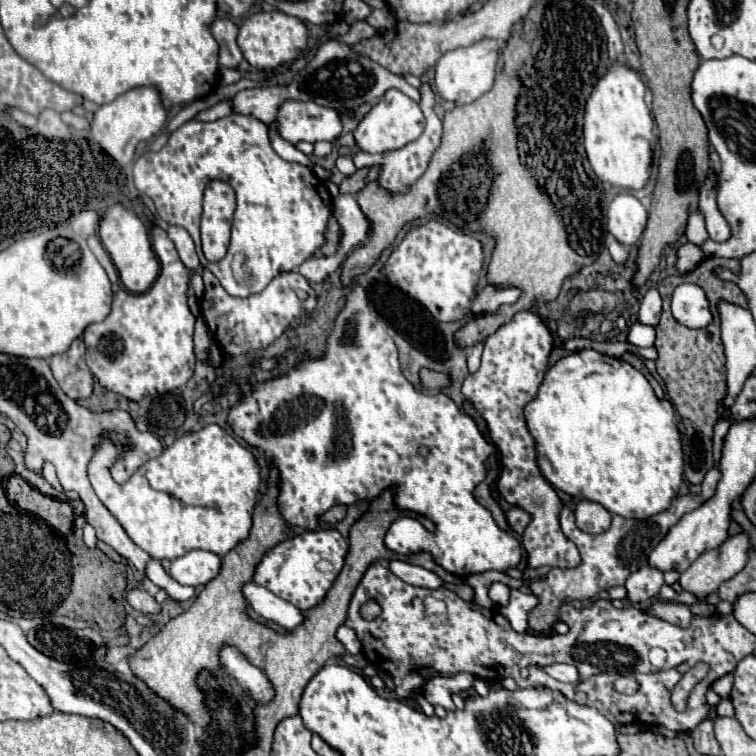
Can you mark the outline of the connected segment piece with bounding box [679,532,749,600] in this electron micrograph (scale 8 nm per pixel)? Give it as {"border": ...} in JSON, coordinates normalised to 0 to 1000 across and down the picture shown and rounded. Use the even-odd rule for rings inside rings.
{"border":[[[978,704],[964,709],[951,725],[930,730],[898,765],[901,775],[917,783],[925,794],[946,783],[959,767],[970,765],[988,746],[991,709]]]}

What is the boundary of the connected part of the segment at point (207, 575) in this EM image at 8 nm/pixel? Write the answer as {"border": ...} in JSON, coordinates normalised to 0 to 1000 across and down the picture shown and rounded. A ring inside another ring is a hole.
{"border":[[[253,728],[239,738],[231,738],[226,743],[224,759],[237,770],[247,775],[271,775],[279,770],[292,754],[292,738],[282,730],[271,728]]]}

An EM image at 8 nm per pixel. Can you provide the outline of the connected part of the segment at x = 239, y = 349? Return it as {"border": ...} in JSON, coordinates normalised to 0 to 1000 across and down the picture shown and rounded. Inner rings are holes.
{"border":[[[269,357],[269,373],[271,373],[271,386],[263,399],[269,421],[282,450],[295,460],[295,468],[303,476],[316,468],[337,468],[351,463],[377,439],[377,434],[388,423],[414,413],[419,405],[417,384],[393,360],[369,362],[356,373],[356,378],[348,386],[327,394],[311,394],[300,389],[290,376],[290,370],[276,357]]]}

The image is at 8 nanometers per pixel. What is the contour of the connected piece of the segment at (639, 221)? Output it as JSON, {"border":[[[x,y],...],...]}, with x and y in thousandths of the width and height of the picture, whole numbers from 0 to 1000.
{"border":[[[816,257],[806,270],[806,307],[827,325],[840,325],[856,296],[856,275],[837,257]]]}

